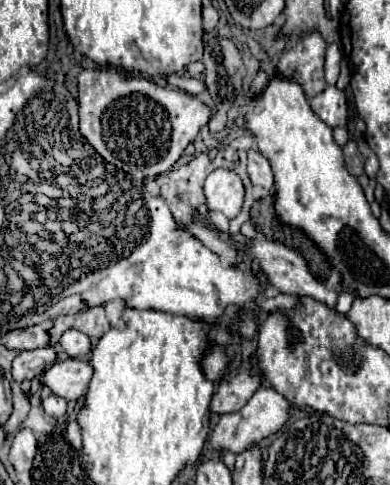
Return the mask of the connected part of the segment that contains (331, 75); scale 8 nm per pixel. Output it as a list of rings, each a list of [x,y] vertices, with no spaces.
[[[329,44],[327,58],[325,58],[325,80],[327,84],[335,84],[339,76],[339,62],[341,62],[341,48],[339,44]]]

